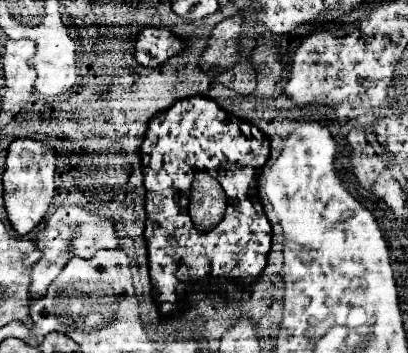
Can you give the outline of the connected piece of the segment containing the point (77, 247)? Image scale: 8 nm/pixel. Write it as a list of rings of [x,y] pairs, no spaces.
[[[63,205],[57,211],[53,211],[45,219],[45,223],[39,227],[39,233],[35,237],[35,245],[43,251],[43,257],[33,267],[33,279],[31,279],[29,295],[31,297],[43,297],[47,287],[51,285],[51,281],[61,273],[61,269],[67,265],[67,261],[73,255],[87,259],[89,255],[93,255],[99,249],[117,249],[119,247],[119,235],[117,235],[115,223],[111,219],[93,215],[93,213],[85,211],[85,207]]]

